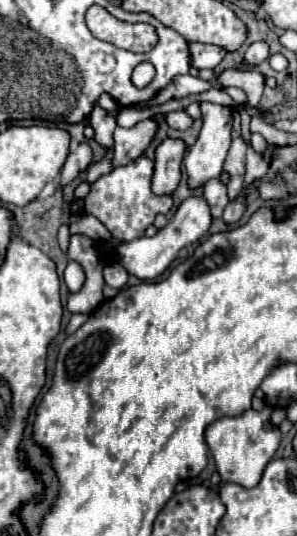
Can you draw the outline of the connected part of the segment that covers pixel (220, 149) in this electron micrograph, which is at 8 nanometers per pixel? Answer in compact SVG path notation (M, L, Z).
M201 101L199 107L203 113L203 129L183 159L189 189L197 189L197 187L205 185L209 179L219 177L219 173L223 171L223 161L229 151L229 143L231 143L231 121L233 121L231 109L223 107L223 105L215 105L215 103L205 103L205 101Z

